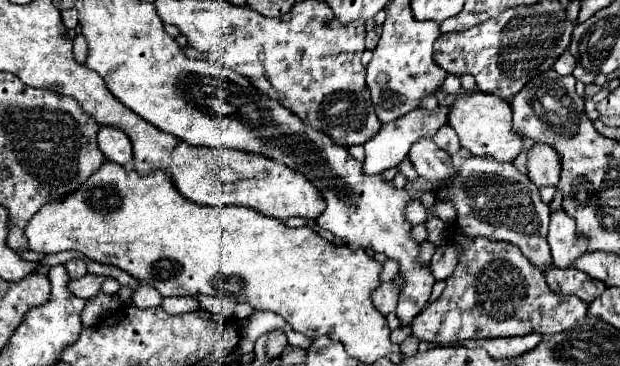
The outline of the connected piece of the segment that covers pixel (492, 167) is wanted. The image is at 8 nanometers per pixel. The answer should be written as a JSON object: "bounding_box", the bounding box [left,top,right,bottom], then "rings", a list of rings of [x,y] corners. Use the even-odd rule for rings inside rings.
{"bounding_box":[442,156,554,272],"rings":[[[472,156],[464,160],[454,180],[442,192],[448,200],[452,200],[458,212],[460,230],[466,238],[484,236],[488,240],[510,242],[516,244],[522,254],[542,272],[554,266],[546,240],[550,208],[540,200],[536,184],[514,168],[514,164],[502,164],[488,156]]]}

